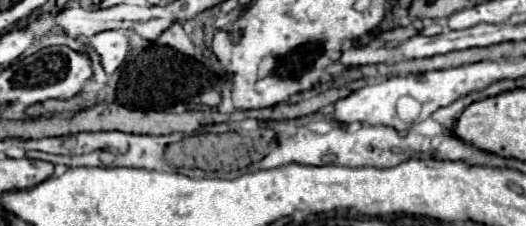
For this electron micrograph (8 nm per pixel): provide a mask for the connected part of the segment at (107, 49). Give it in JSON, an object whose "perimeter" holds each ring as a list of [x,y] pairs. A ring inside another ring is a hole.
{"perimeter":[[[114,30],[114,32],[100,32],[94,38],[90,38],[90,46],[94,46],[96,52],[102,56],[106,74],[114,74],[116,68],[128,56],[128,52],[134,48],[134,42],[128,36],[128,32]]]}

